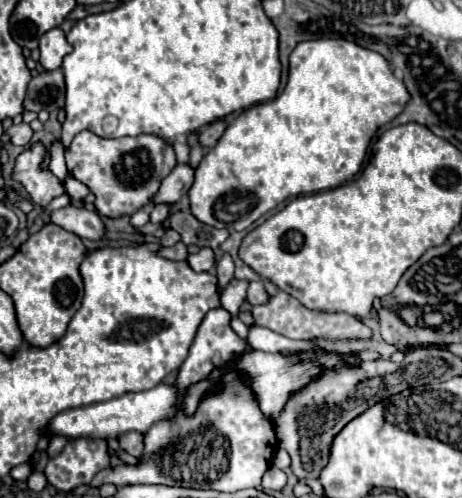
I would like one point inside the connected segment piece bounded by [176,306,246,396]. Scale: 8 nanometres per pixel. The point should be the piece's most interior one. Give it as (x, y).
(216, 343)

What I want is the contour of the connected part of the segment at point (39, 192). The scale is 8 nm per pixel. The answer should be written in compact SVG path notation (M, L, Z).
M42 142L30 144L14 162L12 180L20 182L30 200L38 206L48 206L54 198L64 194L64 182L56 178L48 168L42 168L46 146Z

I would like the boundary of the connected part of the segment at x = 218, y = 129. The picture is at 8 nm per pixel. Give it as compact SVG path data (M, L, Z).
M216 120L216 122L212 122L212 124L208 124L208 126L202 128L198 140L200 140L202 146L212 148L218 142L220 134L224 134L224 130L226 130L226 122L224 120Z

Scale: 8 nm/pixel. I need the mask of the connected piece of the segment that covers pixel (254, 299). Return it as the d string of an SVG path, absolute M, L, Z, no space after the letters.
M250 282L250 286L248 286L248 302L252 306L258 306L258 304L266 304L268 300L270 300L270 296L266 294L264 284L262 282Z

